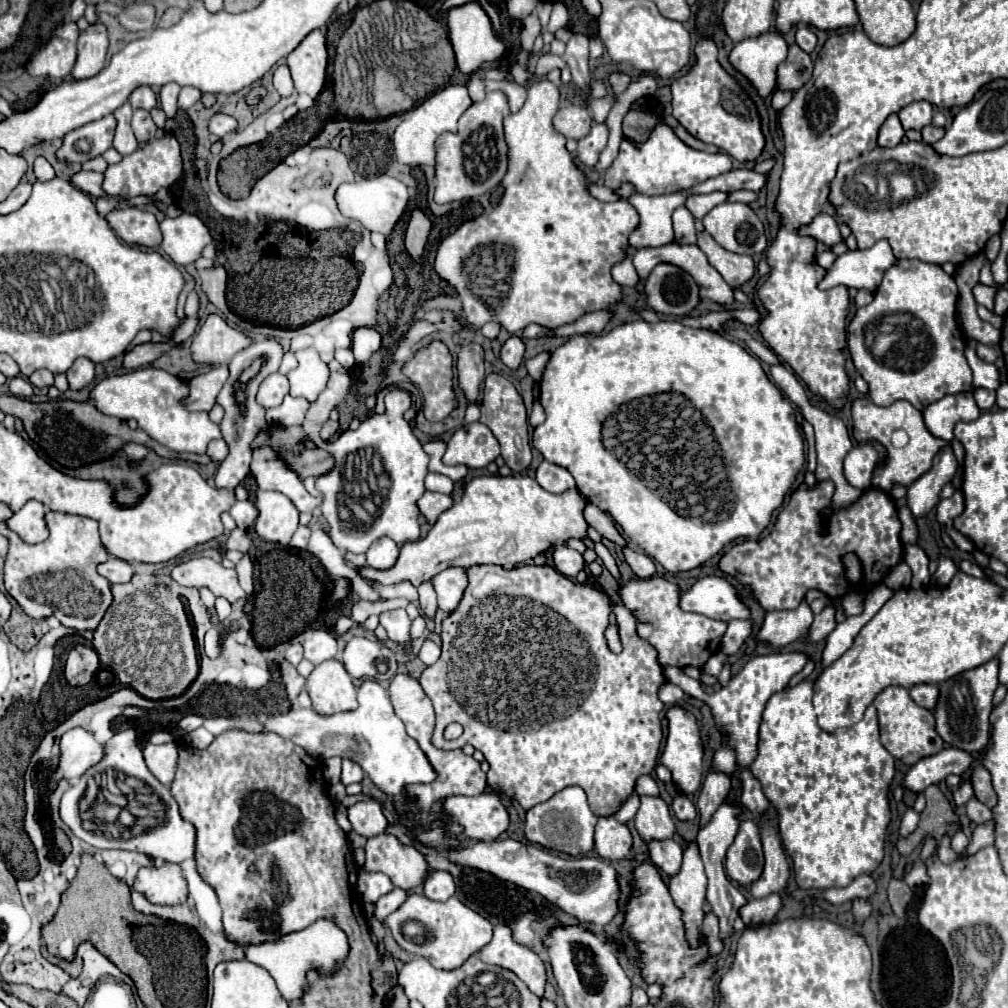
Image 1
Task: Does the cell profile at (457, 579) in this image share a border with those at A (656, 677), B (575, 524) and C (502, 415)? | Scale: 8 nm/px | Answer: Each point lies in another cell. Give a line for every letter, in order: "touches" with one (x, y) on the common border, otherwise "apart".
A: touches (463, 591)
B: touches (447, 568)
C: apart

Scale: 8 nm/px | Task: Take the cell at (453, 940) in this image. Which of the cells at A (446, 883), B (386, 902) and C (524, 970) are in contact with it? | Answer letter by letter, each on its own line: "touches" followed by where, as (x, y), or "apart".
A: touches (435, 900)
B: touches (397, 907)
C: touches (488, 942)

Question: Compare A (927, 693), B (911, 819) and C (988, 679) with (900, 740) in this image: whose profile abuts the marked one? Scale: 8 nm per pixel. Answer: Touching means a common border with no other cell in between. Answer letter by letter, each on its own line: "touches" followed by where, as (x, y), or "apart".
A: touches (917, 703)
B: apart
C: touches (936, 730)

